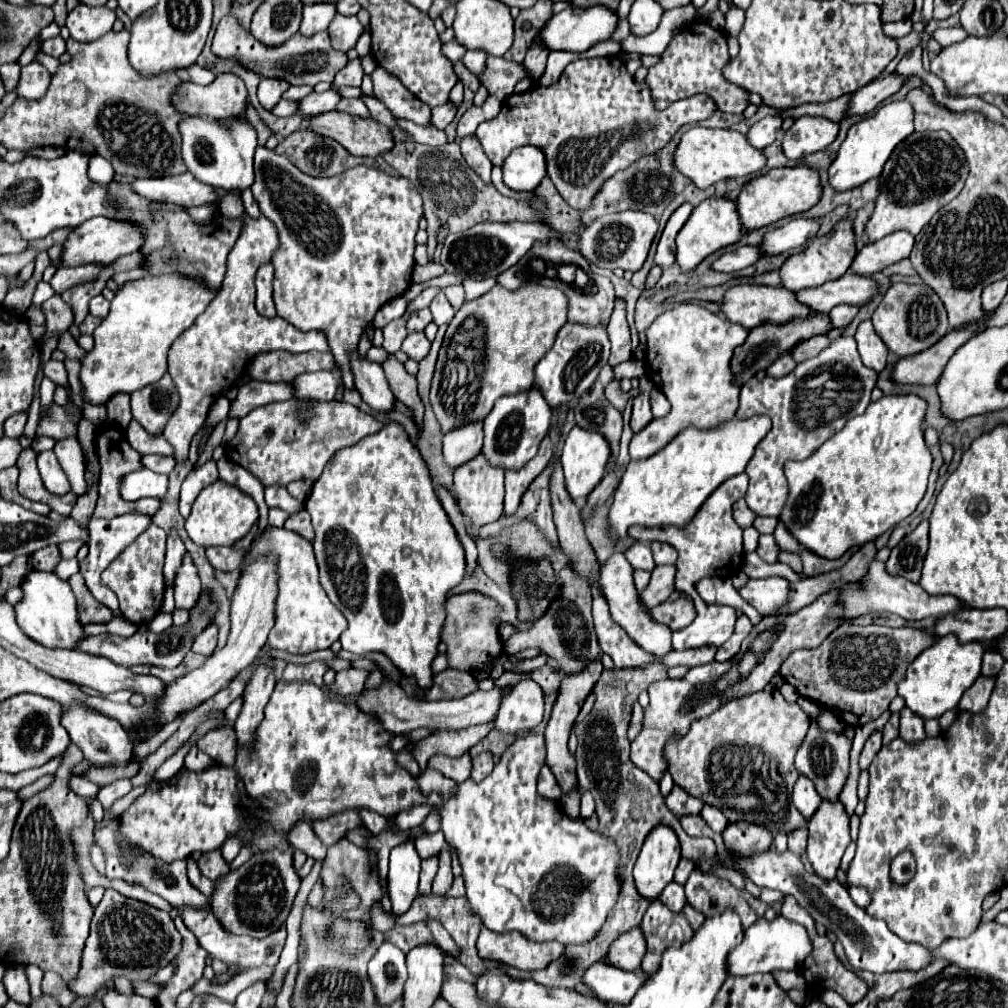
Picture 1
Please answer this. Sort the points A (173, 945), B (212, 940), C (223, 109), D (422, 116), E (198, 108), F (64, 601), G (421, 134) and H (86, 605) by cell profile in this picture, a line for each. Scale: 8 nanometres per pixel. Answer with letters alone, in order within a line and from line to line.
A
B
C E
D
F
G
H

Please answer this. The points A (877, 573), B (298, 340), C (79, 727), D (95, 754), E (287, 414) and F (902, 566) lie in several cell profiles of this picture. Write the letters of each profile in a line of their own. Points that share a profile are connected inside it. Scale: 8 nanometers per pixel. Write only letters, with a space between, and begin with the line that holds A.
A
B
C D
E
F

